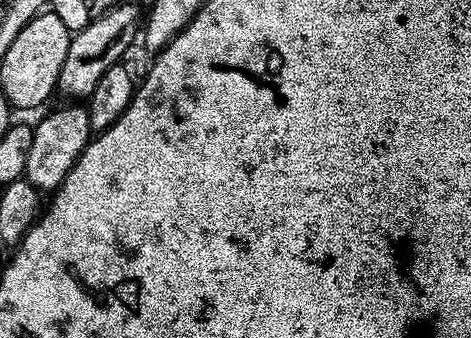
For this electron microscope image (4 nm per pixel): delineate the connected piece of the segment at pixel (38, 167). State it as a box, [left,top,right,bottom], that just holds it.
[23,102,94,194]

